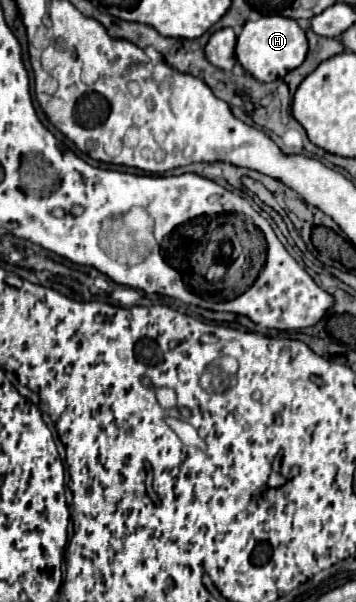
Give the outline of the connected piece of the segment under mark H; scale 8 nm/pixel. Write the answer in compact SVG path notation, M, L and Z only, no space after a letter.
M262 16L256 22L246 22L236 42L238 62L260 82L274 82L278 78L284 78L290 70L298 68L304 62L306 52L306 32L298 26L296 20L286 16Z

